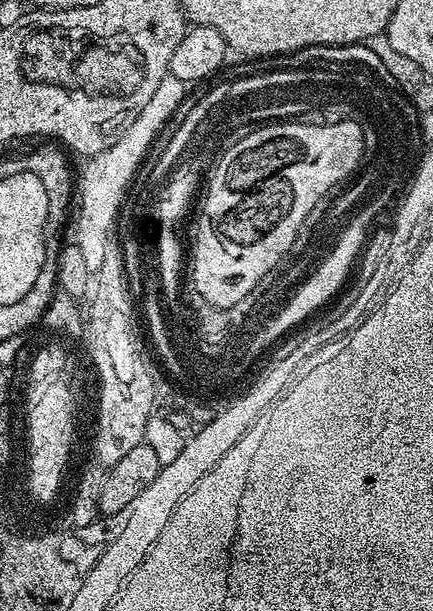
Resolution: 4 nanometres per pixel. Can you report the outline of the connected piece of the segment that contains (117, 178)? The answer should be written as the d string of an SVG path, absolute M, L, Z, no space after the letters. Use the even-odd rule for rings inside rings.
M132 122L129 127L119 136L113 146L109 146L101 154L90 157L83 168L83 173L77 176L77 211L73 216L73 228L75 224L75 235L73 242L76 246L83 244L80 248L81 254L88 261L93 258L104 256L109 242L117 240L117 225L124 201L128 199L127 187L131 179L136 179L135 171L147 152L151 143L155 144L157 137L164 129L160 124L139 124Z

